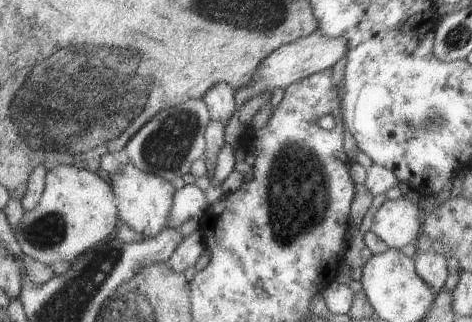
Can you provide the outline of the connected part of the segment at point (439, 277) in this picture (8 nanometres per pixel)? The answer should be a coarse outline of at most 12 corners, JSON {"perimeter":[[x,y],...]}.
{"perimeter":[[418,251],[414,265],[437,294],[448,277],[448,255]]}

